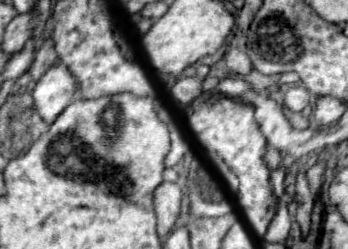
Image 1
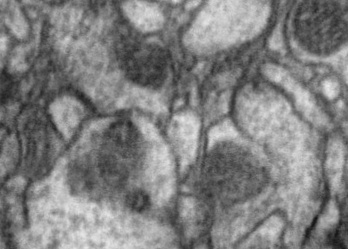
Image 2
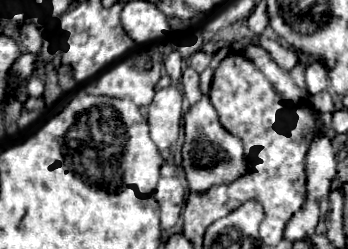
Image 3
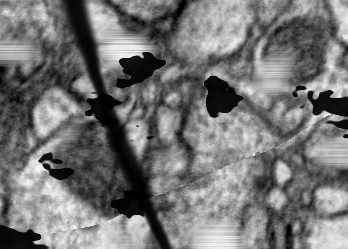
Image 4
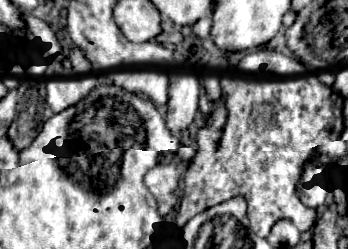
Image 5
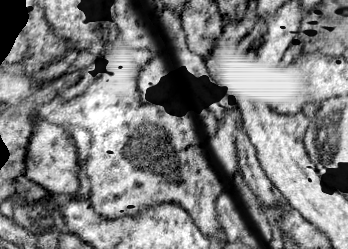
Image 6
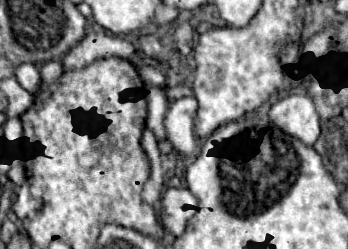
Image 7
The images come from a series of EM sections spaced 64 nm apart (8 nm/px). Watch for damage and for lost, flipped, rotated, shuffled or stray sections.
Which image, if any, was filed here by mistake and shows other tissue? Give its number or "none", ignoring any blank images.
6

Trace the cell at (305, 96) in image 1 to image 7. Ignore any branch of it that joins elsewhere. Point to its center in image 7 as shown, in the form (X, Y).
(28, 75)

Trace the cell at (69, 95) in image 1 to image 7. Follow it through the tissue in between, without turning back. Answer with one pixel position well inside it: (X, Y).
(295, 115)

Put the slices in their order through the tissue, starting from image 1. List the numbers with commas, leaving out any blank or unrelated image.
1, 2, 3, 4, 5, 7

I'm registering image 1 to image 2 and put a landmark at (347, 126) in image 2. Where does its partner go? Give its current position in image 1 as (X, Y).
(307, 138)

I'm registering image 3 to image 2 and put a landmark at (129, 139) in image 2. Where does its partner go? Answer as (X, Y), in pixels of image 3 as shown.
(110, 118)

